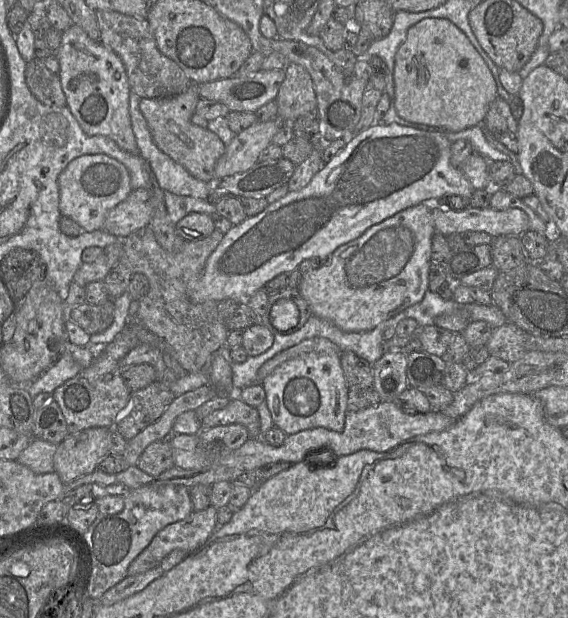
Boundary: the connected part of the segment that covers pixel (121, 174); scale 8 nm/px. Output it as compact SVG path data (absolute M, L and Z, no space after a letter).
M105 154L82 155L73 159L58 176L59 210L84 231L101 230L108 211L124 201L131 193L127 168Z

